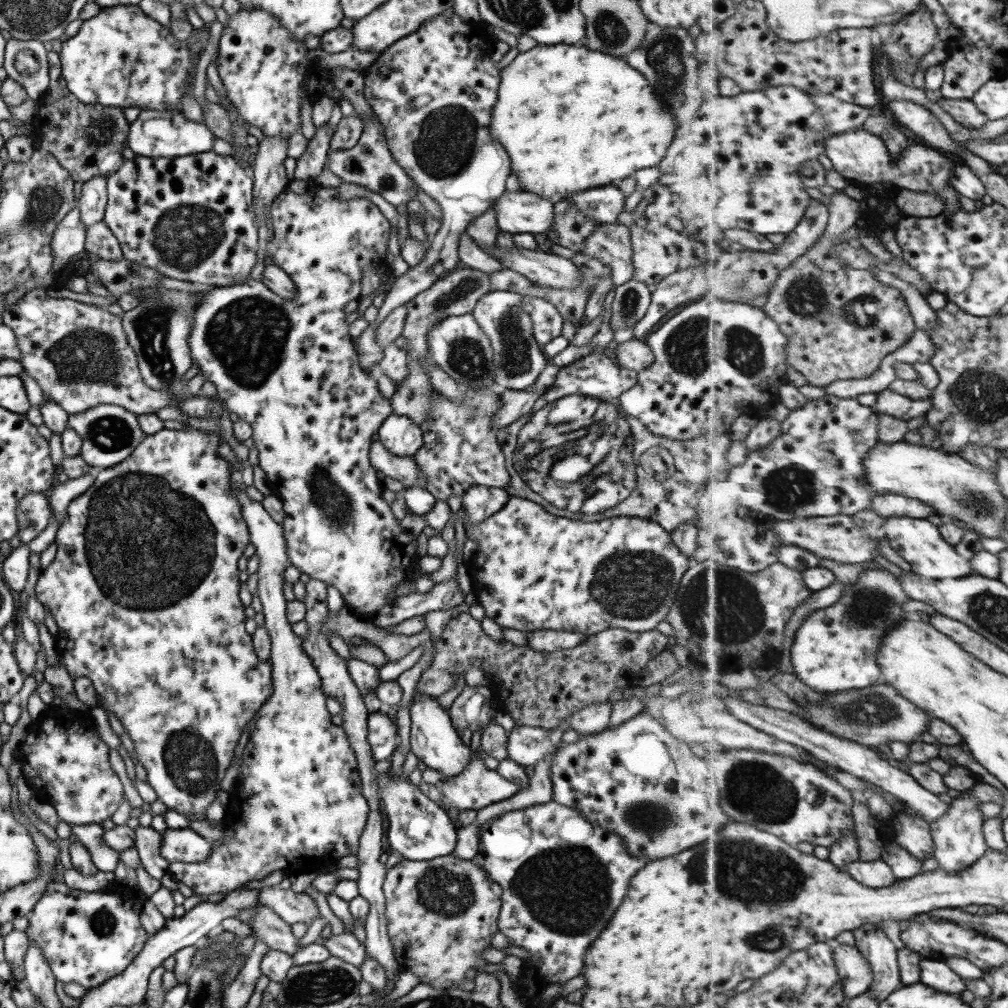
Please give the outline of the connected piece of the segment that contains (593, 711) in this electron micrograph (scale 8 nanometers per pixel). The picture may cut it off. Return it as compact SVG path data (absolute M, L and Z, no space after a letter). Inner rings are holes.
M594 703L569 717L570 729L578 735L592 735L610 728L612 707L608 704Z

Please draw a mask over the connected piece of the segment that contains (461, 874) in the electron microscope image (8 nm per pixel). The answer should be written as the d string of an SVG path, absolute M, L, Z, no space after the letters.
M452 854L423 861L402 858L395 866L387 870L383 884L383 893L385 894L385 915L387 916L388 922L388 937L392 940L394 957L396 957L400 972L410 971L410 973L418 976L420 983L436 989L453 989L462 980L468 980L470 978L475 983L477 976L483 973L486 965L488 965L488 962L482 958L482 953L486 951L486 948L491 946L492 937L499 932L498 921L501 911L501 898L496 896L496 893L492 891L487 872L480 865L477 865L474 860L464 860Z

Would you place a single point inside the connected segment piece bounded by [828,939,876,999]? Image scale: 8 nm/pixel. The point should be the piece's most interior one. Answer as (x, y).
(858, 976)

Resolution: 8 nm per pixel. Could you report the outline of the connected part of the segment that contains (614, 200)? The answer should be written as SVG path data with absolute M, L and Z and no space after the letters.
M599 185L575 194L572 198L568 198L568 201L574 203L586 216L599 220L601 224L619 224L618 215L624 211L626 198L627 196L614 185Z

